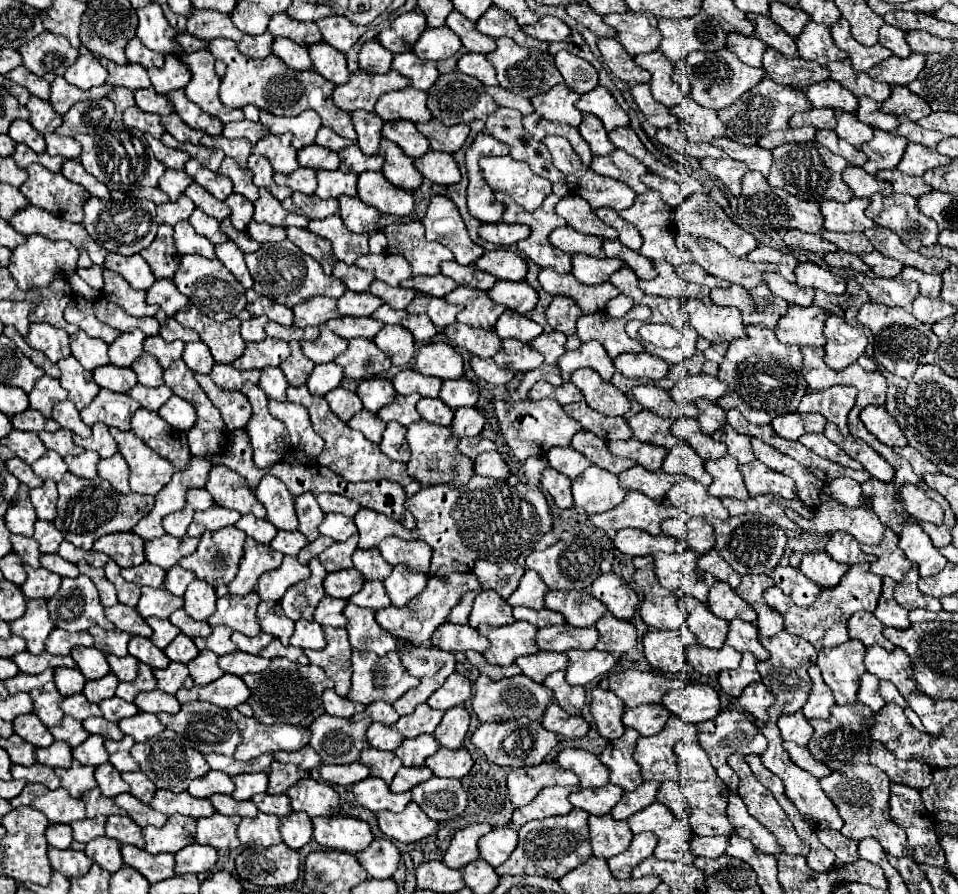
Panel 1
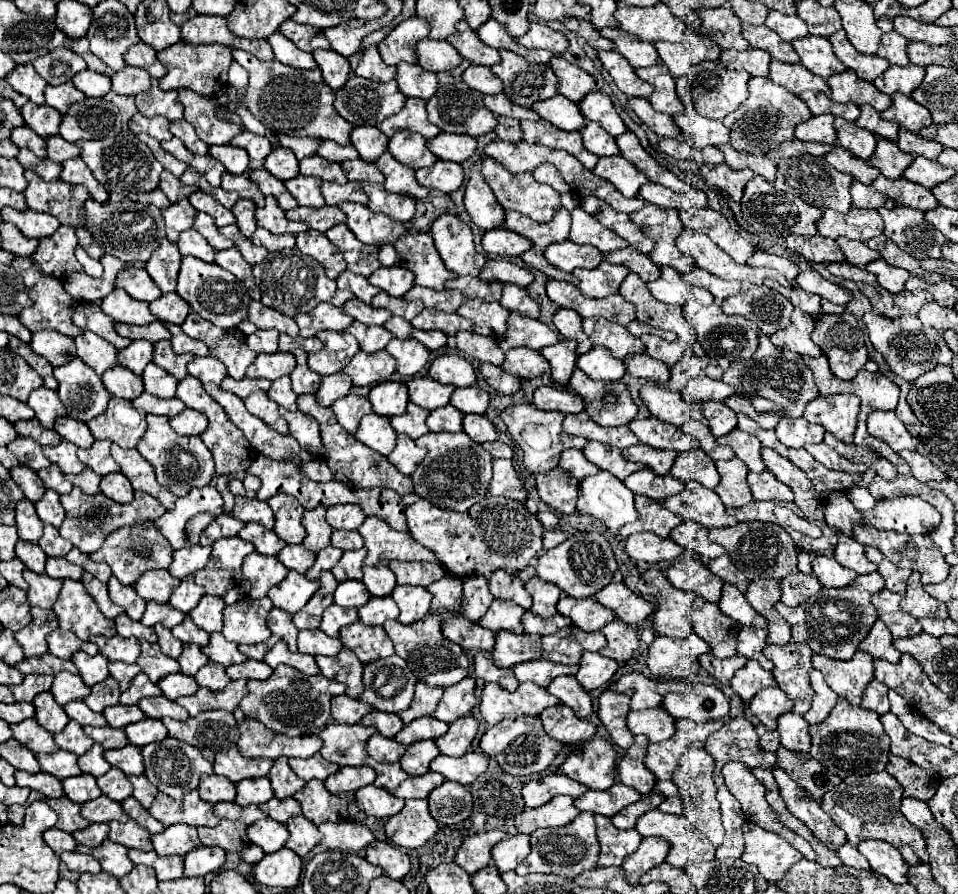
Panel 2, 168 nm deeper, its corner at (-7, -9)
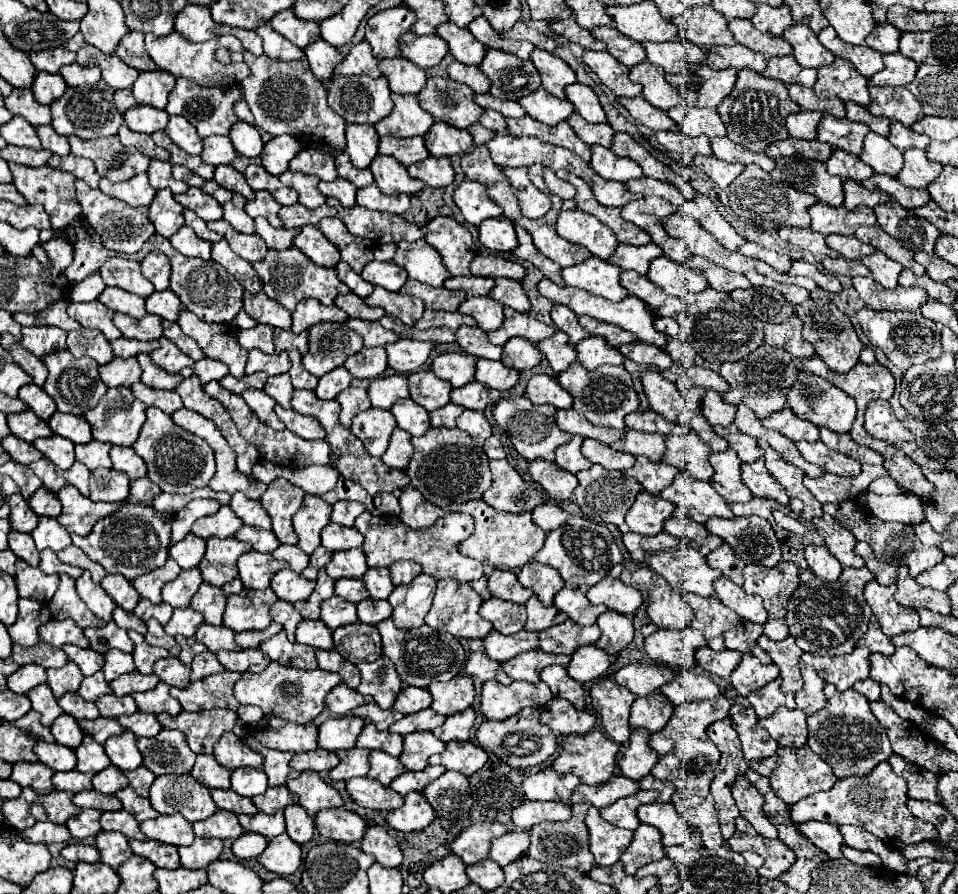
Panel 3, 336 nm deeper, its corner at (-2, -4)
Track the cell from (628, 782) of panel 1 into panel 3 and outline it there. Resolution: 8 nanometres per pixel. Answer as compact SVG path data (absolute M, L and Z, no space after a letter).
M643 728L631 730L629 746L619 760L619 768L621 768L623 776L627 776L635 782L641 780L643 776L647 776L659 760L659 754L655 754L655 750L651 750L647 742L649 742L647 730L643 730Z

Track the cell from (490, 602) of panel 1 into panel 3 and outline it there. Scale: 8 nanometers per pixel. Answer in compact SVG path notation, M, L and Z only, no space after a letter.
M489 598L481 606L481 616L493 624L501 634L515 634L525 626L523 604L507 602L501 598Z

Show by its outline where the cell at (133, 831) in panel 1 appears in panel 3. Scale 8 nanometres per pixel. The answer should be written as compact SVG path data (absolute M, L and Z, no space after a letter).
M117 810L117 812L103 812L101 816L101 826L103 830L111 830L111 832L121 832L127 838L135 838L135 840L147 840L143 836L143 832L139 830L139 822L127 812L127 810Z

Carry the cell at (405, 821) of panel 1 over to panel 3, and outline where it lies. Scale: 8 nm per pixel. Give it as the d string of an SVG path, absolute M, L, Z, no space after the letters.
M411 792L405 796L405 802L401 808L387 812L387 824L399 832L415 832L425 830L435 818L435 810L425 800L425 796L419 792Z

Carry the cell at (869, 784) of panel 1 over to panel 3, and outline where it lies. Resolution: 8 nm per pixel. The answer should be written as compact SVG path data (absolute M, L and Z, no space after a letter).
M881 762L867 776L849 776L849 778L837 780L831 790L817 792L817 794L803 798L795 806L791 806L791 818L793 822L821 820L821 822L829 822L835 826L853 824L853 826L859 826L875 834L887 844L895 840L895 850L903 850L903 846L911 846L911 844L937 838L935 826L915 818L907 810L905 802L907 802L907 782L901 776L893 774L889 762Z

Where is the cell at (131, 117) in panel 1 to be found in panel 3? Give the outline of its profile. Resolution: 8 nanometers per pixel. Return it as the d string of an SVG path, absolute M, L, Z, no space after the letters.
M133 106L129 108L125 114L125 124L135 130L135 132L145 132L145 134L153 134L157 130L165 130L167 122L169 122L169 114L165 110L157 110L151 106Z

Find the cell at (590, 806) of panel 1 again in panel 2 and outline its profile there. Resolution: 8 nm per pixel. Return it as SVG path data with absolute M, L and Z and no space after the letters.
M616 783L606 791L586 791L576 799L576 807L580 811L590 811L590 813L600 813L606 817L614 817L618 811L622 811L626 805L636 803L642 795L628 785Z

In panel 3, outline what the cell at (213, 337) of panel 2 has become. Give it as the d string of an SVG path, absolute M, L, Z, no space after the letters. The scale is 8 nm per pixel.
M181 310L177 324L181 326L183 334L191 336L203 348L207 358L225 362L235 378L245 376L247 350L243 350L237 342L237 326L199 322L199 318L195 318L195 314L191 314L189 310Z

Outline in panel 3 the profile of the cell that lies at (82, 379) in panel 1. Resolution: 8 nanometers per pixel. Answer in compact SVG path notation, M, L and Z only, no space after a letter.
M61 350L55 354L47 354L47 358L41 358L41 360L49 370L49 376L43 388L55 400L59 412L83 416L87 410L95 408L99 398L103 398L103 394L107 392L107 386L99 378L97 362L91 358L75 358L69 350Z

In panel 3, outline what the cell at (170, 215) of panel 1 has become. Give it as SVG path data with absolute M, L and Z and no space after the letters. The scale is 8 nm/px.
M163 188L157 192L155 200L149 206L149 218L157 230L157 234L169 238L183 226L183 206L175 202L171 190Z

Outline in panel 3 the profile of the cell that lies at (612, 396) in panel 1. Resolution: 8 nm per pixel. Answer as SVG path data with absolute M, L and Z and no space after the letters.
M573 362L565 372L557 376L557 382L575 398L573 408L597 426L625 430L625 416L635 412L639 406L631 376L623 366L601 366L589 372L579 362Z

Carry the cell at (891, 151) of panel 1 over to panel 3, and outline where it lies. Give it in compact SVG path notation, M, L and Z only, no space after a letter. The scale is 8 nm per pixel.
M875 132L867 134L863 154L859 158L869 164L877 174L897 176L903 168L903 152L897 150L885 136L879 136Z

